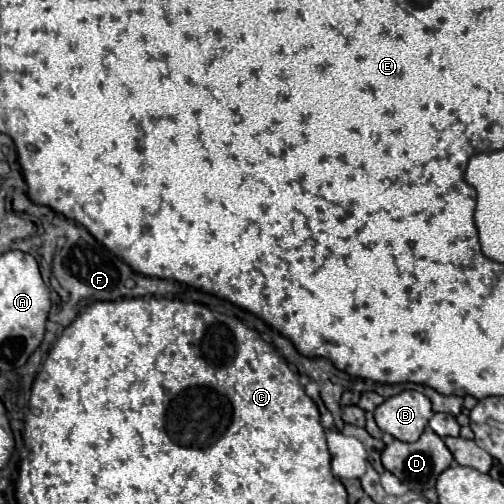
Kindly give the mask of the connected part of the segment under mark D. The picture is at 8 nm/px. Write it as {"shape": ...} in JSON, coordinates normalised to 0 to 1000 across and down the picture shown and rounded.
{"shape":[[[849,847],[837,867],[825,879],[802,879],[782,871],[762,895],[758,895],[758,923],[762,931],[770,931],[774,938],[782,938],[798,958],[806,958],[817,974],[837,978],[845,970],[857,970],[865,962],[869,942],[889,931],[897,923],[897,899],[889,895],[889,887],[881,883],[881,875]]]}

